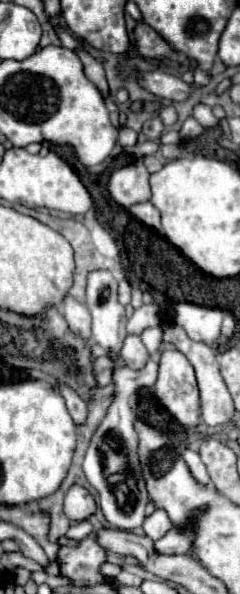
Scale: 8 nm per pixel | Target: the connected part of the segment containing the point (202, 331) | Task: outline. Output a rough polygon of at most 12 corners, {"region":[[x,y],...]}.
{"region":[[175,303],[175,323],[193,341],[211,345],[221,335],[221,309]]}

